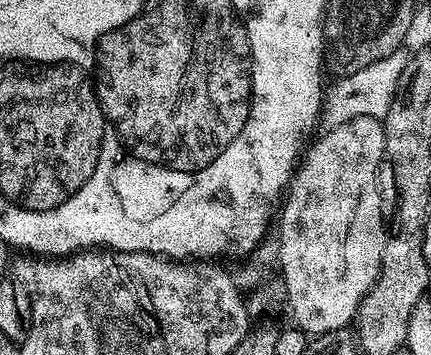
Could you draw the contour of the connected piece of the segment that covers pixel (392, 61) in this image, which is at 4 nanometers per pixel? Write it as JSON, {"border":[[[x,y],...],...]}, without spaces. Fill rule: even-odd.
{"border":[[[401,50],[382,58],[382,62],[373,62],[358,70],[358,74],[350,74],[333,79],[332,85],[325,87],[320,101],[320,119],[318,128],[321,133],[338,130],[346,122],[359,116],[384,117],[390,110],[392,100],[396,97],[398,89],[408,72],[409,53]]]}

